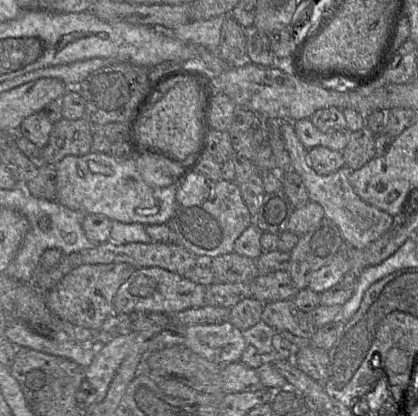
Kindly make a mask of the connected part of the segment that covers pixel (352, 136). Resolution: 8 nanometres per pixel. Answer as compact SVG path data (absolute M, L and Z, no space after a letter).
M366 125L349 133L349 141L342 151L346 167L357 170L376 157L375 136Z

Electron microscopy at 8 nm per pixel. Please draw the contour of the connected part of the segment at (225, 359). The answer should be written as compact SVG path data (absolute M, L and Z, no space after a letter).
M229 322L191 325L184 330L185 347L222 366L240 361L248 346L242 331Z

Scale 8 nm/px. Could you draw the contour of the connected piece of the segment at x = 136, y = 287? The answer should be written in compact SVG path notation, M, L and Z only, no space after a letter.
M159 267L137 268L122 284L113 300L113 314L166 313L174 314L189 308L206 306L207 286L197 284L184 275Z

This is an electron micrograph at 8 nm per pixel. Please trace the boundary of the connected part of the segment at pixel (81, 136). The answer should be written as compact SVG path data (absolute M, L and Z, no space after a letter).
M62 118L53 123L49 140L41 149L41 163L55 167L66 156L83 156L92 151L94 126L86 119Z

